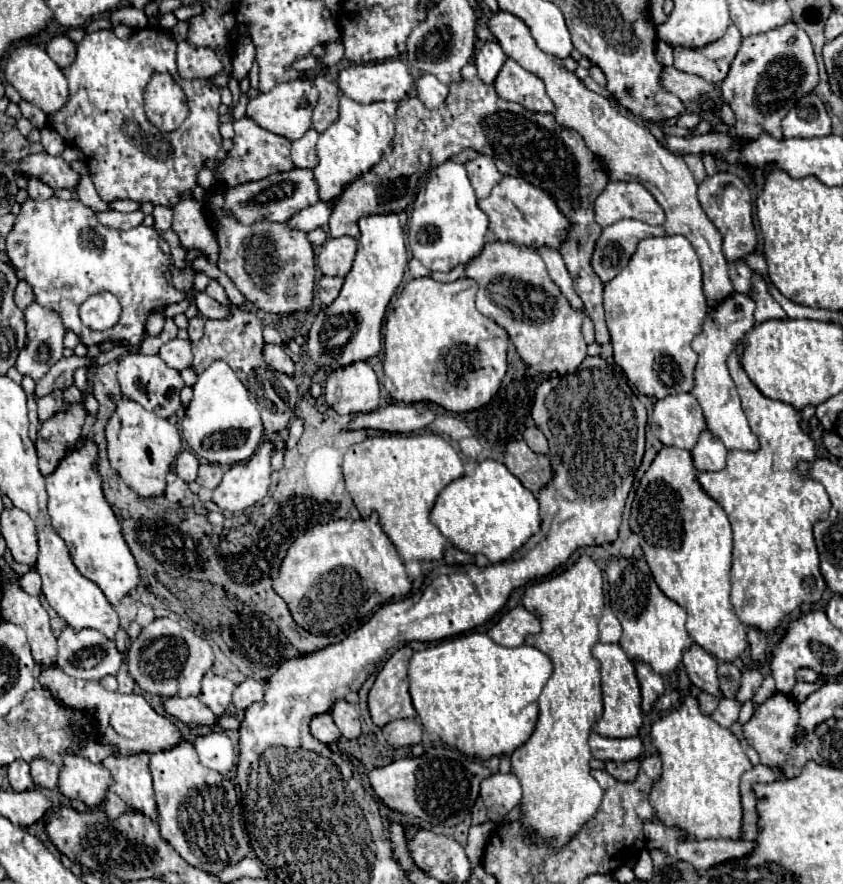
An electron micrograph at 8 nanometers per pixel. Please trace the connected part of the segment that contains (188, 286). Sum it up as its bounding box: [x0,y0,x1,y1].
[164,249,202,293]

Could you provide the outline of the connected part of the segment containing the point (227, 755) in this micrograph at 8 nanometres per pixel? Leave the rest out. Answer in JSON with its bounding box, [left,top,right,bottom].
[194,731,234,775]

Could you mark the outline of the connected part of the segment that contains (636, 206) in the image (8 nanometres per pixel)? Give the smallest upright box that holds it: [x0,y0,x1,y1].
[594,181,664,227]

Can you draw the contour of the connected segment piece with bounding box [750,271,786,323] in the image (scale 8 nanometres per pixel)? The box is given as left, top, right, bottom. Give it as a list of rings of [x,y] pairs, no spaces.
[[[752,271],[752,295],[750,297],[756,303],[754,317],[756,317],[758,323],[768,321],[768,319],[786,319],[784,309],[772,299],[764,277],[760,273],[756,273],[756,271]]]

